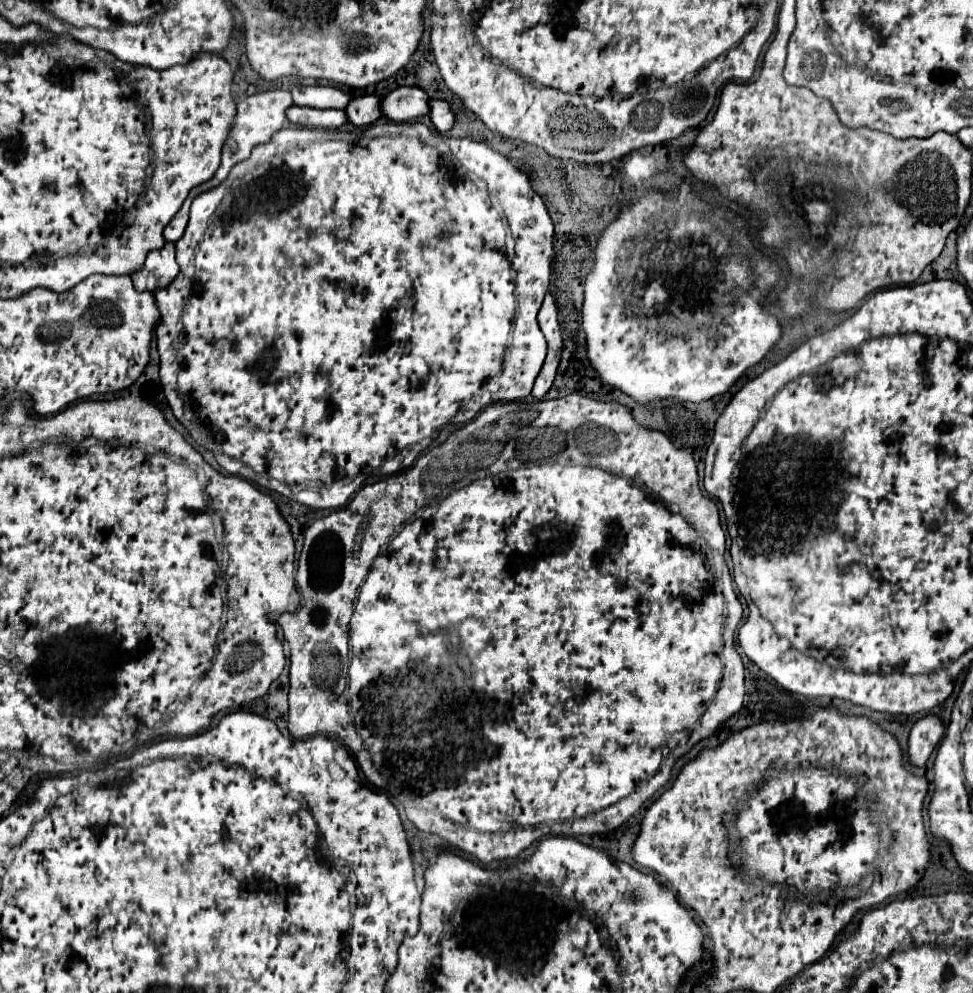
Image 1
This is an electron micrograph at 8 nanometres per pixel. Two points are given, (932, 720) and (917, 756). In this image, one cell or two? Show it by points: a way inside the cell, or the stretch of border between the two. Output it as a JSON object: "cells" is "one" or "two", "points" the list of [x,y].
{"cells":"one","points":[[916,731]]}

